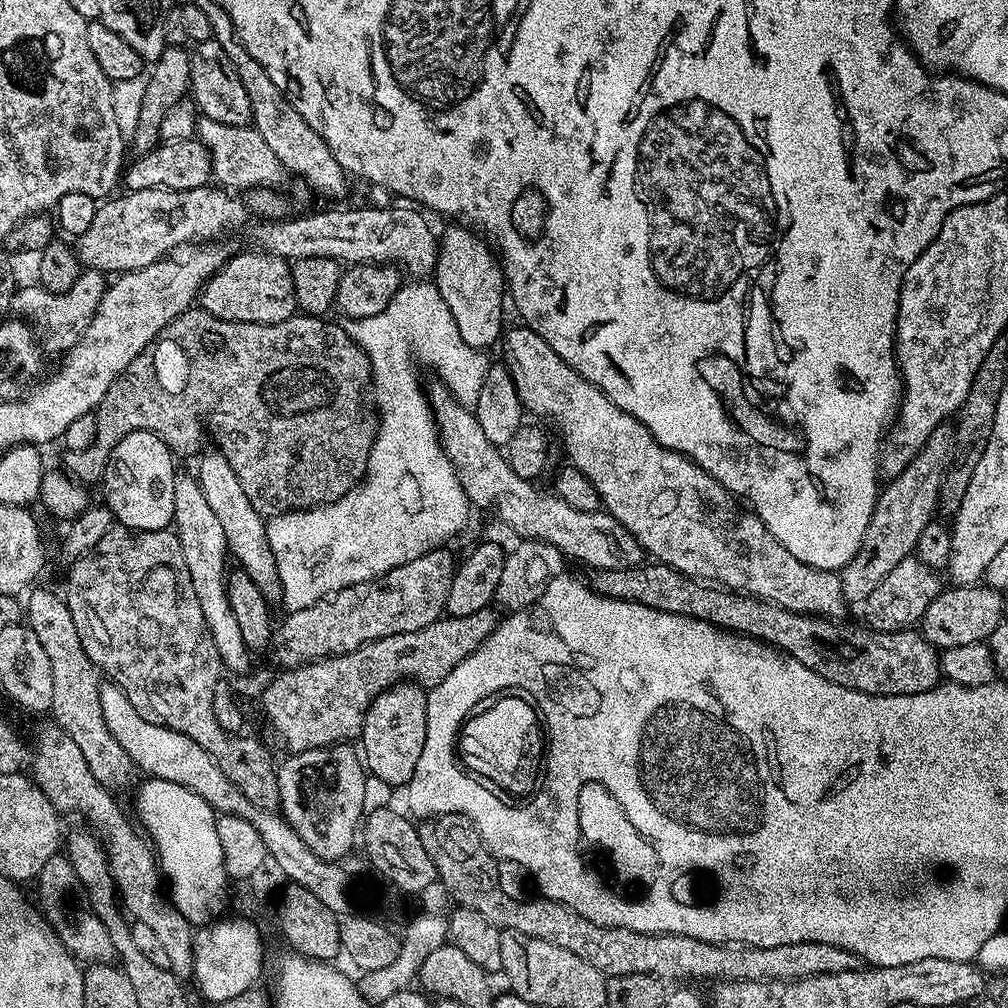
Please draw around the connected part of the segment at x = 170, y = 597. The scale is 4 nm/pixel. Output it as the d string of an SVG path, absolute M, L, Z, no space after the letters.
M114 526L98 541L94 550L71 561L69 568L72 569L68 572L66 591L68 609L74 618L74 626L78 626L82 650L86 650L92 667L103 675L105 672L108 675L105 677L120 687L138 714L198 742L198 746L212 755L226 778L230 778L230 782L234 782L254 806L276 812L280 807L277 761L272 761L262 741L222 730L218 718L214 718L214 686L222 683L222 665L218 647L214 646L198 597L194 594L186 558L182 558L182 546L175 531L163 528L136 532L132 528Z

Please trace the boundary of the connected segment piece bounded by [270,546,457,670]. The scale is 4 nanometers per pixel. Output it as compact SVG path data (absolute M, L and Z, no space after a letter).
M444 546L434 548L382 574L377 580L338 590L314 602L314 606L306 606L306 610L288 612L285 620L281 624L279 621L275 629L270 645L271 655L276 655L281 669L298 668L302 664L311 664L313 660L323 660L325 656L353 652L371 640L430 626L445 615L450 582L456 572L457 561L452 560L448 550Z

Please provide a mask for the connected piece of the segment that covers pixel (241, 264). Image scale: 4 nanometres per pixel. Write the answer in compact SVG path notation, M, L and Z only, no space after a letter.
M255 251L229 255L224 265L201 288L199 307L214 314L214 318L230 322L273 324L297 315L296 291L289 261L272 252Z

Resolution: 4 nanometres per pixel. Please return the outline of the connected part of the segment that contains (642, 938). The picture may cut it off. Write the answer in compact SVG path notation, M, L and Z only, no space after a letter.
M442 814L441 816L429 816L419 821L418 827L420 829L420 837L422 838L422 846L426 846L426 854L430 854L430 858L434 862L436 867L436 875L439 883L444 883L446 891L452 895L452 904L469 908L470 910L478 910L478 914L483 914L489 922L494 922L494 926L498 926L501 930L518 930L522 934L530 934L534 938L542 938L542 942L554 942L554 946L562 946L562 950L570 950L570 954L578 954L578 958L588 960L590 966L594 966L599 972L604 973L605 977L611 978L614 976L621 976L622 974L652 974L653 976L660 977L665 982L671 982L671 980L680 980L676 982L684 982L687 976L693 976L696 980L712 980L711 982L723 982L726 980L801 980L807 976L817 976L818 974L839 974L840 972L855 972L861 967L862 961L860 956L856 952L851 952L845 948L839 948L838 946L830 946L826 942L790 942L790 946L766 946L765 948L750 948L746 944L711 944L710 942L702 942L698 938L690 938L689 936L679 936L678 934L658 934L657 936L651 936L645 932L635 932L634 930L626 930L625 928L607 928L601 924L595 924L590 922L586 918L582 918L574 910L570 910L566 905L559 904L557 900L546 900L543 898L535 898L536 900L530 900L530 898L516 899L510 897L502 892L498 882L498 870L496 869L497 861L494 859L491 852L488 851L488 847L484 845L484 840L478 834L478 830L470 822L470 818L466 818L462 814Z

